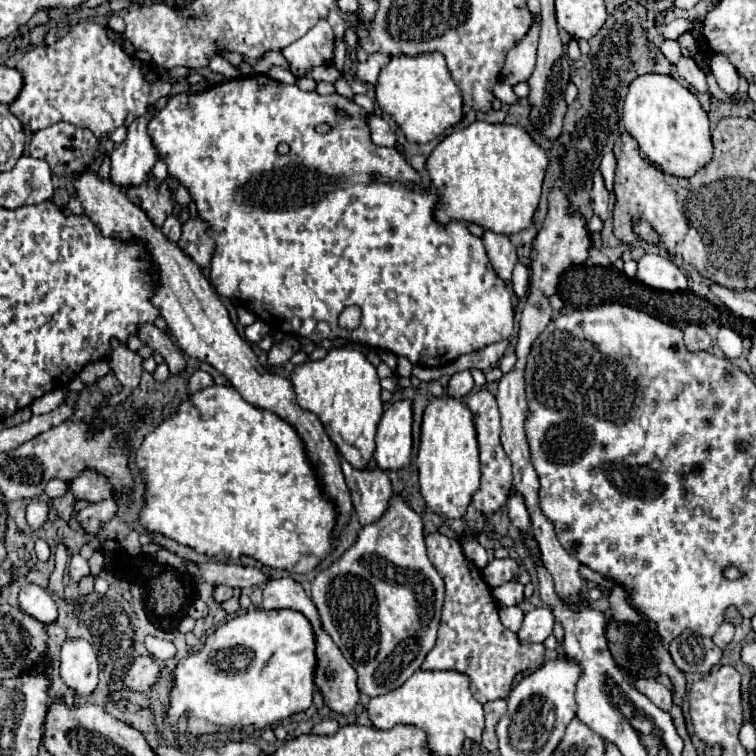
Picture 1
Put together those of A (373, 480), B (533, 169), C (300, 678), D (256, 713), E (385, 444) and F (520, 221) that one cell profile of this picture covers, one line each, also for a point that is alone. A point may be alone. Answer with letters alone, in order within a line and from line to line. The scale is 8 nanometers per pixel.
A
B F
C D
E

